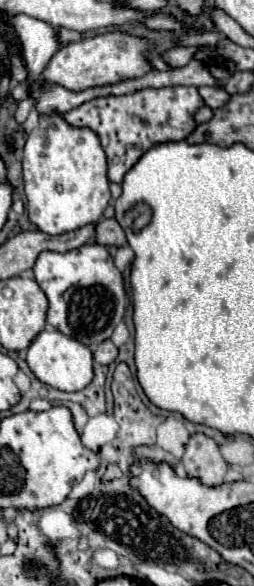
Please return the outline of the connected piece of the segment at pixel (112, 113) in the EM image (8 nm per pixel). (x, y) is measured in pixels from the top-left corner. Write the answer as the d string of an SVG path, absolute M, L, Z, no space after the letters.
M170 86L170 88L158 88L158 90L148 88L148 90L124 94L124 96L94 98L66 112L64 118L72 126L78 126L78 128L86 126L98 134L108 158L108 178L120 184L124 174L154 144L186 140L196 128L194 114L200 106L204 106L204 100L200 98L196 86Z

